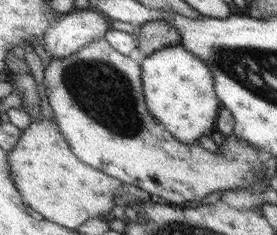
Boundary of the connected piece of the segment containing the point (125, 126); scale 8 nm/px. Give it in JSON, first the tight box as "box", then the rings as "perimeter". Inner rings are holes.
{"box":[44,38,261,205],"perimeter":[[[100,38],[68,57],[56,57],[45,69],[44,87],[48,103],[54,111],[65,141],[82,162],[108,177],[117,178],[123,183],[134,185],[150,196],[161,197],[167,204],[182,205],[188,201],[201,202],[214,191],[246,189],[253,191],[257,168],[261,167],[256,152],[250,143],[243,142],[235,135],[226,136],[220,152],[211,154],[200,144],[183,145],[174,138],[164,125],[160,125],[146,107],[145,85],[141,79],[141,65],[130,56],[118,53],[113,46]]]}

